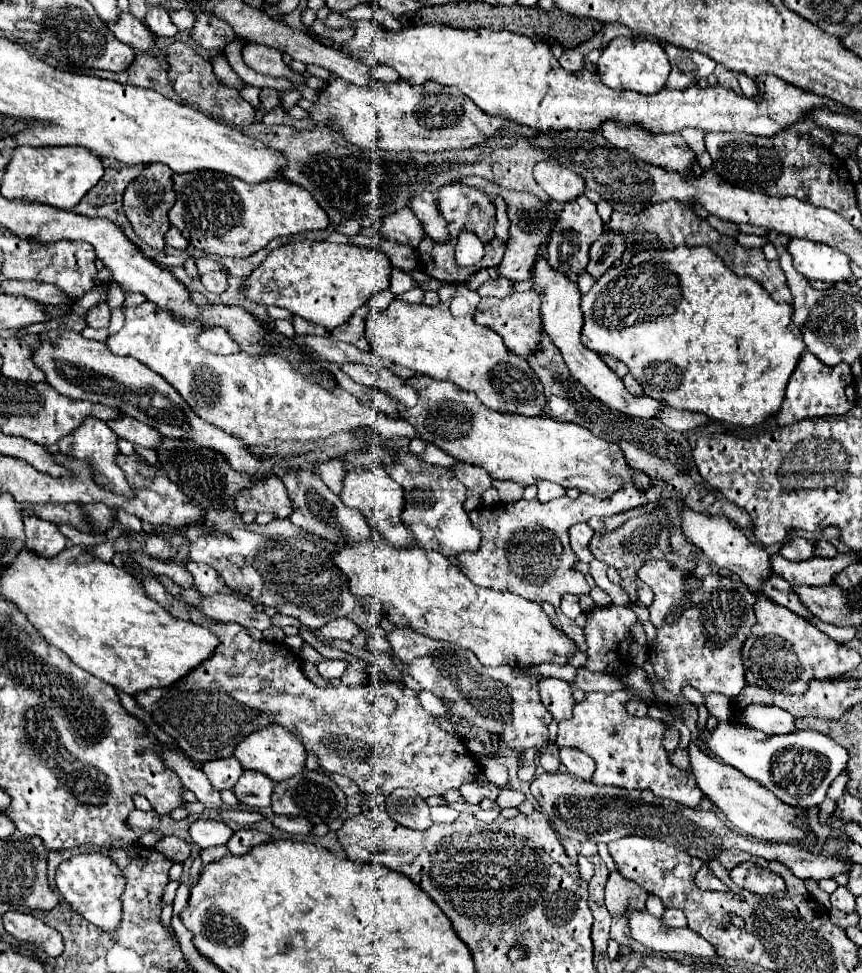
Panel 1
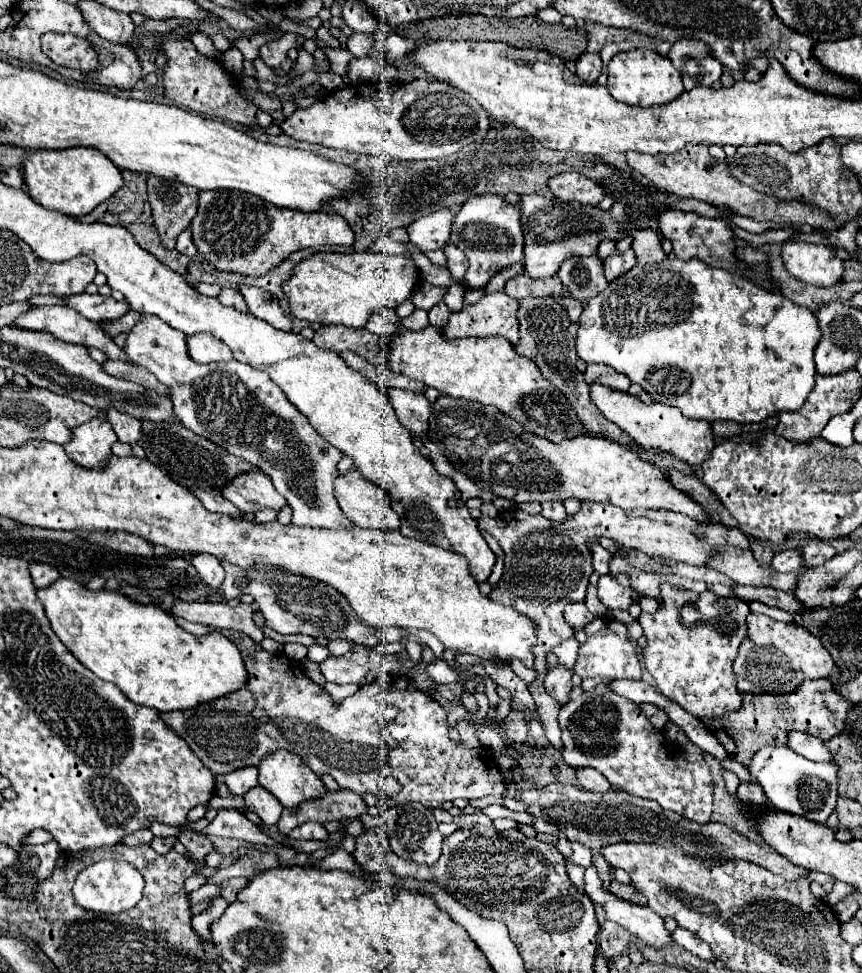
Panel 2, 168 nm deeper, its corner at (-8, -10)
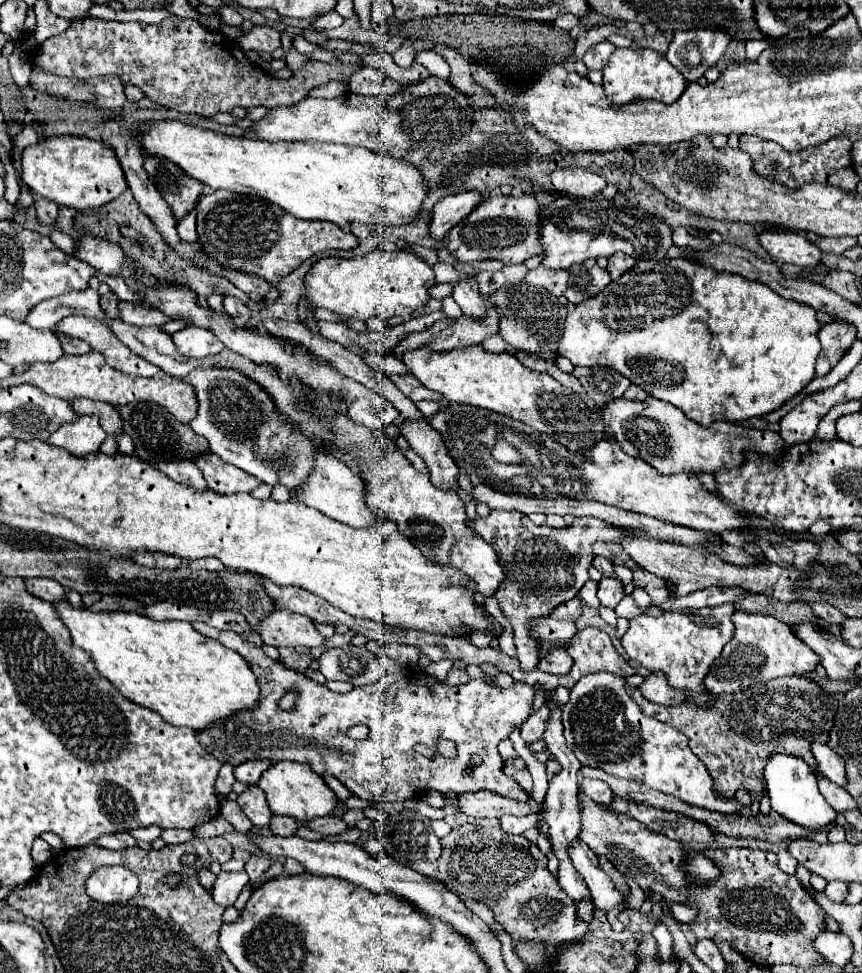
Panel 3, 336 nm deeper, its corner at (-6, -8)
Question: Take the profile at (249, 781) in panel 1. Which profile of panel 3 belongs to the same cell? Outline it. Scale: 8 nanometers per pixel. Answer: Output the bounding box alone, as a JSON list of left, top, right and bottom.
[237,786,273,826]

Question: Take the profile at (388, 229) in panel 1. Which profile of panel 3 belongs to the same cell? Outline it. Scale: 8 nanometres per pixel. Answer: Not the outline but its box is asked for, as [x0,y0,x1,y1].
[429,192,481,242]

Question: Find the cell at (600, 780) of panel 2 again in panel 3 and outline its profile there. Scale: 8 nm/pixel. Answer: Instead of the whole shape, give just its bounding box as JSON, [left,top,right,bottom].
[581,778,613,806]

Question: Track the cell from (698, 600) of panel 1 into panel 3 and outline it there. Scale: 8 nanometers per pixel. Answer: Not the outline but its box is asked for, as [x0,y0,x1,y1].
[621,604,735,706]

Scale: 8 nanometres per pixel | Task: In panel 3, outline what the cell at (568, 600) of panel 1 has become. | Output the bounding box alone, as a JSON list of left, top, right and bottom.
[551,598,583,622]

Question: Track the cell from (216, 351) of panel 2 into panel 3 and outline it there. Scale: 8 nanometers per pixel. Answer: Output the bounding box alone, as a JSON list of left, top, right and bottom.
[171,326,225,360]

